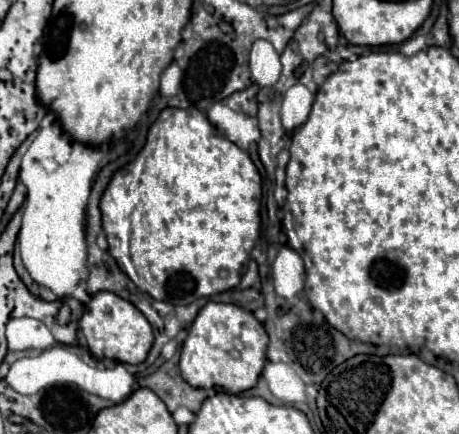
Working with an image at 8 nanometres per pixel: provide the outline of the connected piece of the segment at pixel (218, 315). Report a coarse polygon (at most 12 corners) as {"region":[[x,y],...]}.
{"region":[[209,301],[181,346],[191,387],[251,389],[267,361],[253,313]]}

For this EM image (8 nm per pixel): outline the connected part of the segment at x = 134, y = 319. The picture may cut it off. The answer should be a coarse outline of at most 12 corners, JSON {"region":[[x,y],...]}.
{"region":[[109,291],[85,305],[79,327],[99,359],[143,363],[153,331]]}

